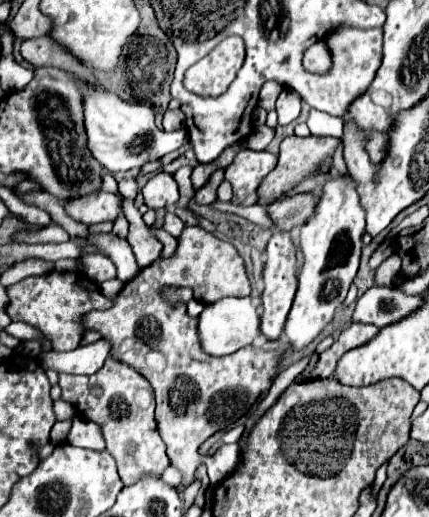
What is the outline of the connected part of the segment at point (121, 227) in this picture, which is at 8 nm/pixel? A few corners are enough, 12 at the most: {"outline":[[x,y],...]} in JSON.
{"outline":[[123,197],[119,198],[120,214],[113,225],[112,232],[127,238],[129,223],[122,210]]}

